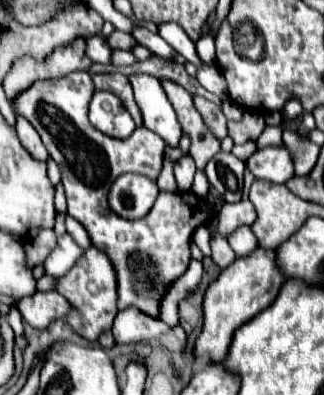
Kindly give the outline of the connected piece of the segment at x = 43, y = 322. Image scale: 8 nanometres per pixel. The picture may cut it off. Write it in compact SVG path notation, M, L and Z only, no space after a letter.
M36 292L18 302L20 314L32 328L44 330L56 318L64 318L70 310L70 304L58 292Z

